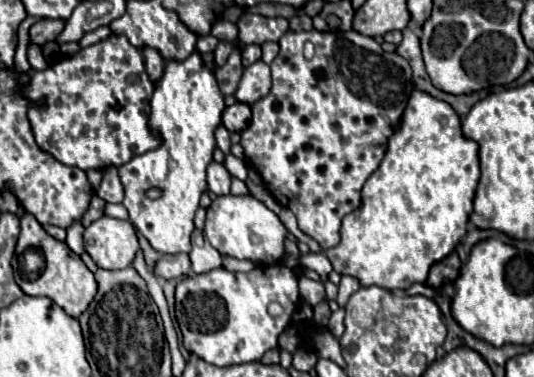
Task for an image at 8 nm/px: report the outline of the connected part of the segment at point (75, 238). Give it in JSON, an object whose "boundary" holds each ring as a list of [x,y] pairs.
{"boundary":[[[73,223],[69,229],[67,229],[67,241],[69,249],[77,255],[82,255],[85,252],[83,245],[83,225],[81,223]]]}

